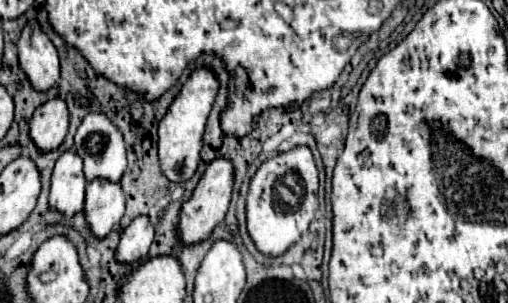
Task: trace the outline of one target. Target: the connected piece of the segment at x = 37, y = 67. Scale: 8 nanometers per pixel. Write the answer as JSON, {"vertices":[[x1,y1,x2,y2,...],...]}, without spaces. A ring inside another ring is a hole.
{"vertices":[[30,20,18,40,18,60,38,92,50,90,60,78,58,52,36,20]]}

